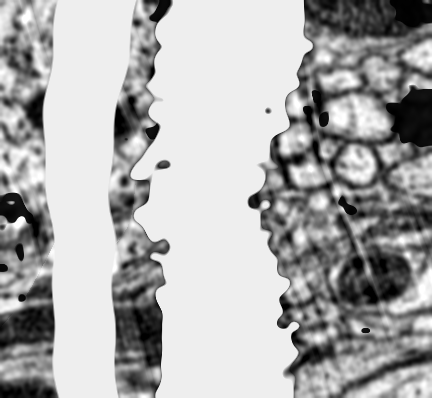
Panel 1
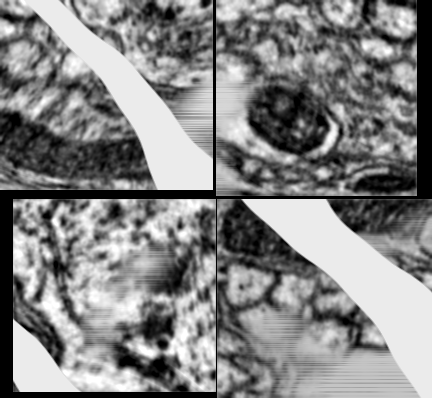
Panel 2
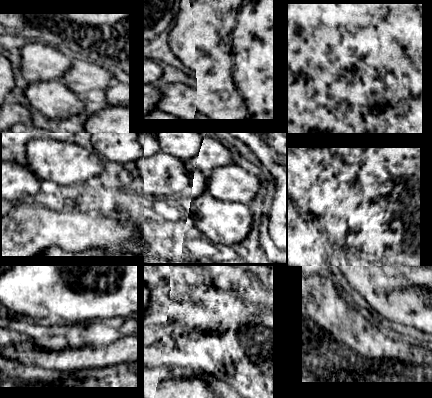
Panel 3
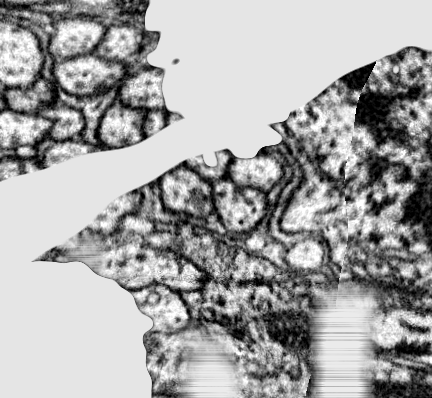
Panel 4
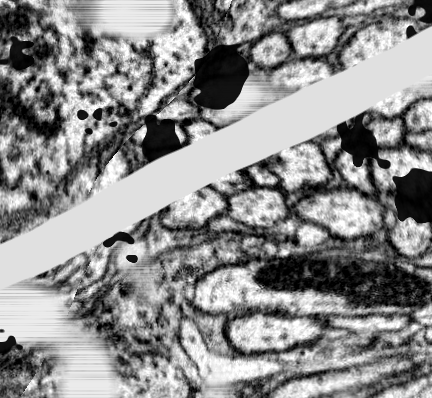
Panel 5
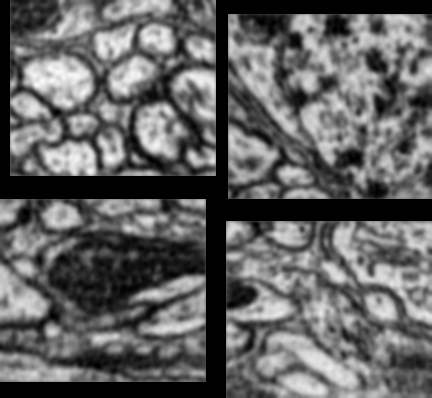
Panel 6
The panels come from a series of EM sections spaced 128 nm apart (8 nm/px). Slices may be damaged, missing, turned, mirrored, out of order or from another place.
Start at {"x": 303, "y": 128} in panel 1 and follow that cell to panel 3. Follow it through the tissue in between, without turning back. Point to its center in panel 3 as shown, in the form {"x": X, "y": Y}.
{"x": 176, "y": 139}

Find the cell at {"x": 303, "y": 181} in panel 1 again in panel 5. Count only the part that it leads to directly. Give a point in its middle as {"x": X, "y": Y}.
{"x": 256, "y": 209}

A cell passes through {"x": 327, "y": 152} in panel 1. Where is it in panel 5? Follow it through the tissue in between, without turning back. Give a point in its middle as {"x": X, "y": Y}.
{"x": 261, "y": 175}

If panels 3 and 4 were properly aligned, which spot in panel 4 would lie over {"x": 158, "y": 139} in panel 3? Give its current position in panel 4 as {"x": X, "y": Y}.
{"x": 156, "y": 116}

